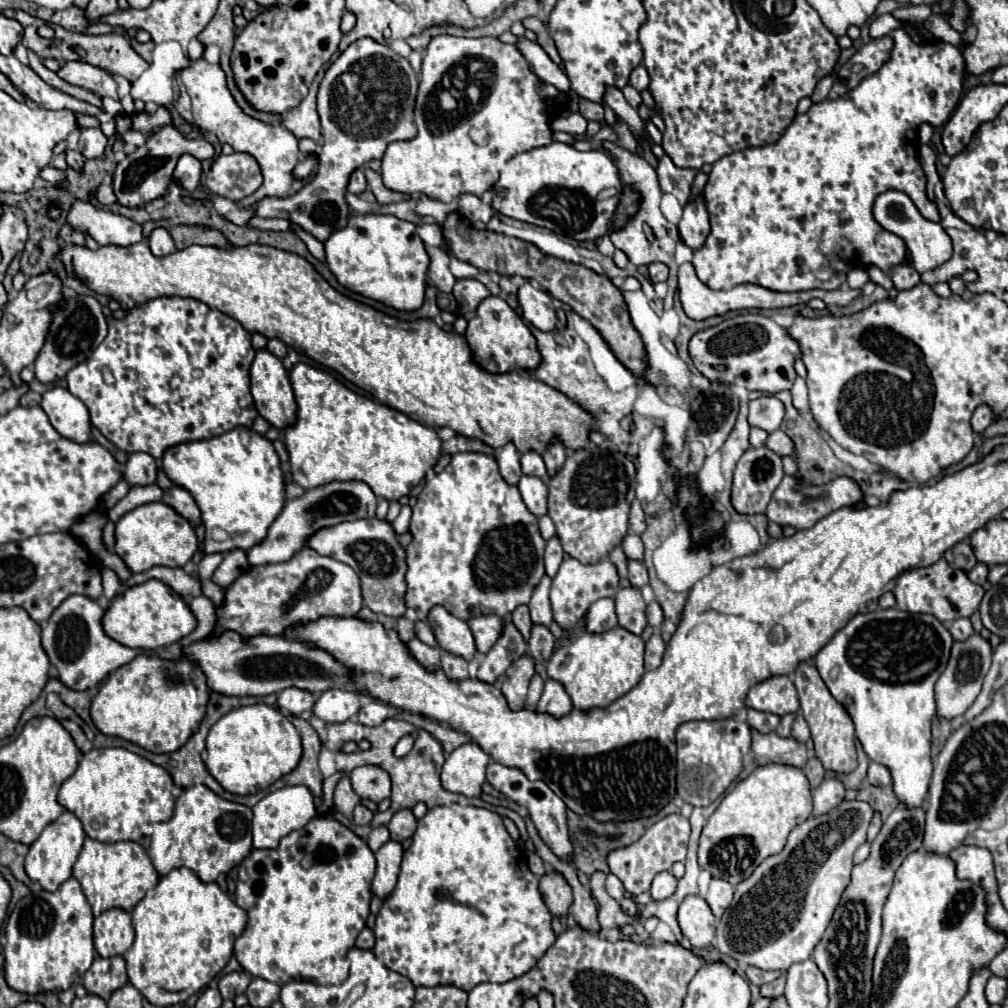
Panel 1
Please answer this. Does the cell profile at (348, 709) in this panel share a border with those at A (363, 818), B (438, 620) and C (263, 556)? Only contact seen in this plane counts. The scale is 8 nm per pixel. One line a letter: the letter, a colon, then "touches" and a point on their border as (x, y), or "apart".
A: apart
B: apart
C: apart

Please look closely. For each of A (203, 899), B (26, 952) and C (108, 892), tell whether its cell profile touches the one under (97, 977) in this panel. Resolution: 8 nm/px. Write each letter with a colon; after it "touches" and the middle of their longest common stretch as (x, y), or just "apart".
A: touches (126, 968)
B: touches (89, 967)
C: apart

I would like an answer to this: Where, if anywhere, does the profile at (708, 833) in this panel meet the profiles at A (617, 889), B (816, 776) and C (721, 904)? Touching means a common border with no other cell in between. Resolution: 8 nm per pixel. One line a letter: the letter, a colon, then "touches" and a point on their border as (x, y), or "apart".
A: apart
B: touches (807, 780)
C: touches (724, 881)

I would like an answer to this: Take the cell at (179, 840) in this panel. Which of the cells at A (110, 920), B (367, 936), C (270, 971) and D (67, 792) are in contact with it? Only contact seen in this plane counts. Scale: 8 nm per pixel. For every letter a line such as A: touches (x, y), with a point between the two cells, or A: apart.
A: apart
B: apart
C: touches (245, 858)
D: touches (167, 819)

